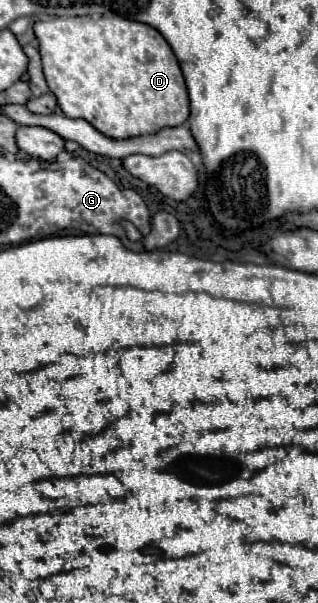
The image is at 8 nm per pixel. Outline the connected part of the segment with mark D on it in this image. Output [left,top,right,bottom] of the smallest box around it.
[35,17,189,139]

